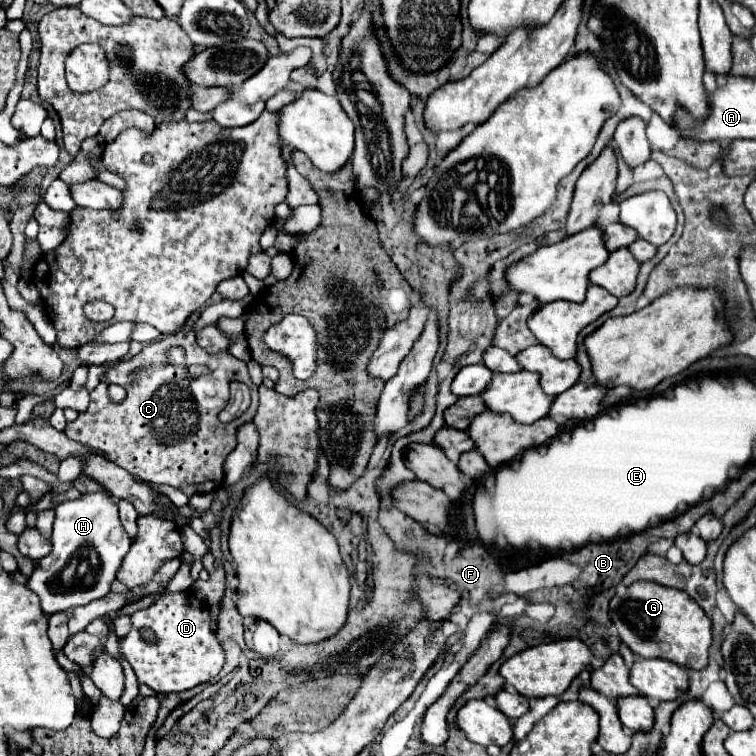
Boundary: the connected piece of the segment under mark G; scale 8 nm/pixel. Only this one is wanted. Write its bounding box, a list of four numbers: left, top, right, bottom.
[610,581,712,669]

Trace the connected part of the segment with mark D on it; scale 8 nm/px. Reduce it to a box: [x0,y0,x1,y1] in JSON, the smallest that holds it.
[120,591,224,693]

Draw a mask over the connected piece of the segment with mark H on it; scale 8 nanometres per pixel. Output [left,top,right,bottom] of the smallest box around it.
[28,491,130,615]

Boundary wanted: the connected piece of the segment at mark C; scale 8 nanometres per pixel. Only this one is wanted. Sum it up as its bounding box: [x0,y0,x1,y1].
[66,331,258,495]

